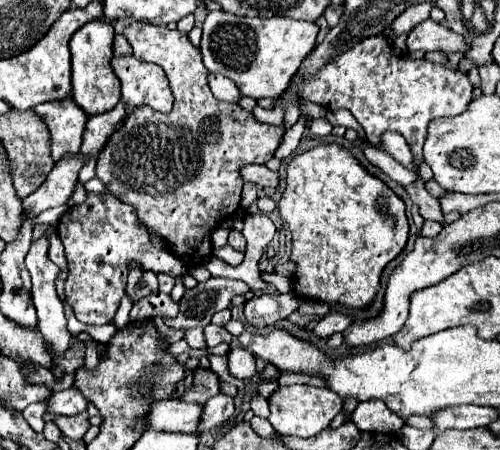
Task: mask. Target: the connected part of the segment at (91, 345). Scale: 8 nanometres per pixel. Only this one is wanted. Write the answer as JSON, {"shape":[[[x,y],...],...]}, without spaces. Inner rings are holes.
{"shape":[[[86,332],[78,334],[78,340],[86,343],[86,357],[84,367],[88,370],[94,369],[99,363],[99,356],[97,352],[97,343],[93,338]]]}

